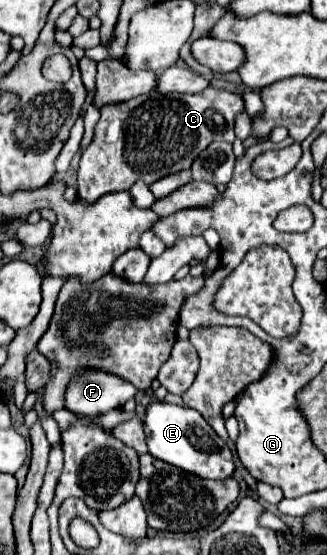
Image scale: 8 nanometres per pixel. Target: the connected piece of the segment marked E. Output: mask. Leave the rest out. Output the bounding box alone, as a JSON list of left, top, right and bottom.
[143,402,235,480]

